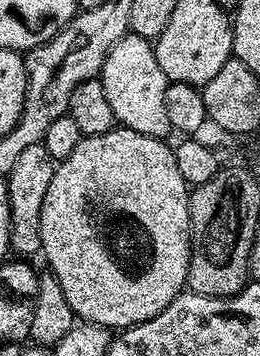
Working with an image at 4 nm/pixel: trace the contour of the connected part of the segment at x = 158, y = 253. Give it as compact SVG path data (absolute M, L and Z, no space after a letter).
M115 126L101 135L86 135L80 144L70 153L70 157L59 160L56 172L50 181L50 189L46 189L46 201L42 201L42 221L40 222L40 249L42 259L48 262L47 270L62 285L62 293L66 293L66 301L70 301L70 309L77 320L96 323L109 329L133 327L142 321L150 321L177 299L185 290L188 282L188 266L192 256L192 226L188 212L190 188L182 177L178 164L174 162L172 147L164 139L155 139L149 135L138 133L129 127Z

